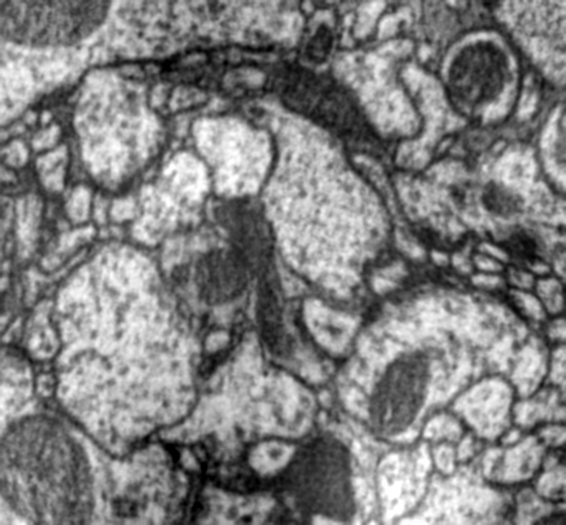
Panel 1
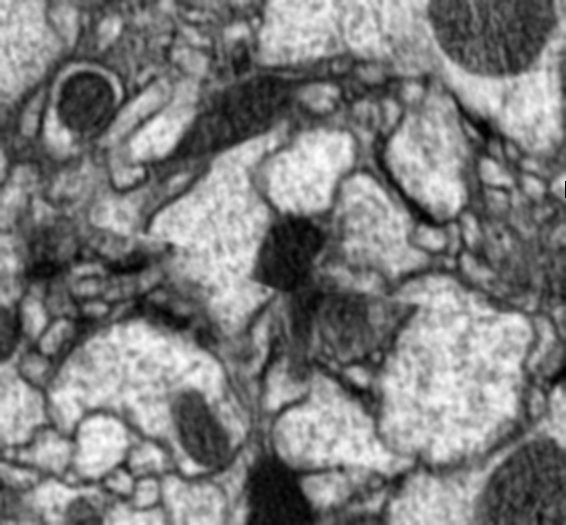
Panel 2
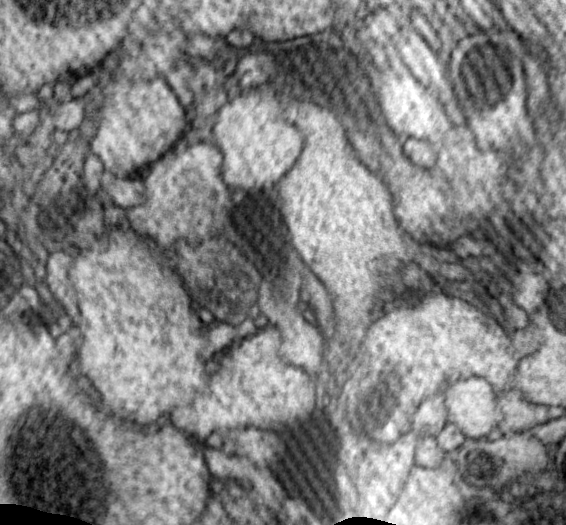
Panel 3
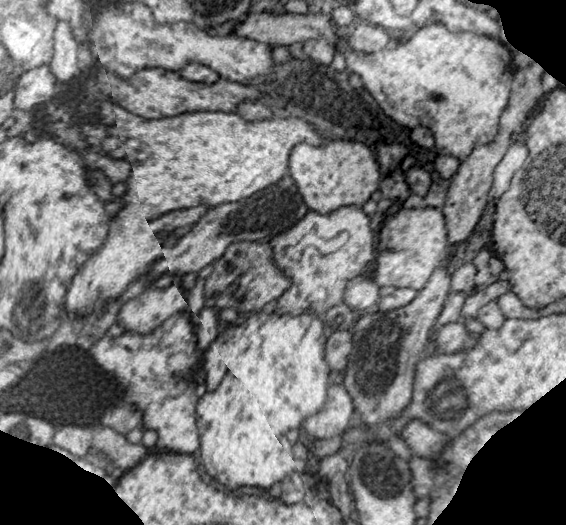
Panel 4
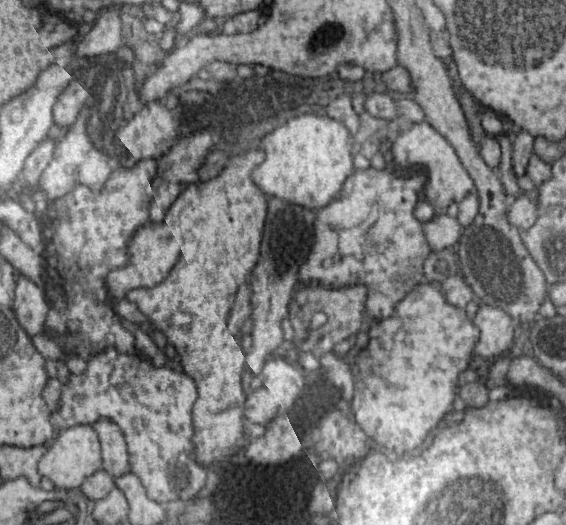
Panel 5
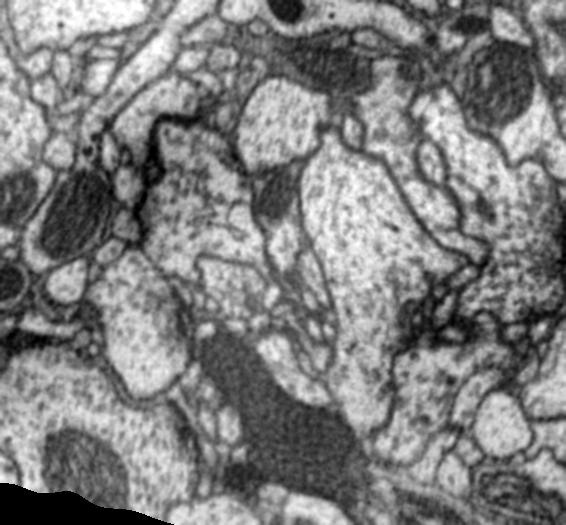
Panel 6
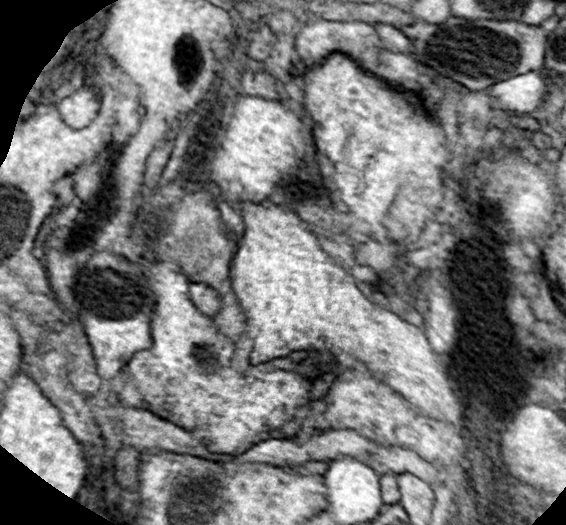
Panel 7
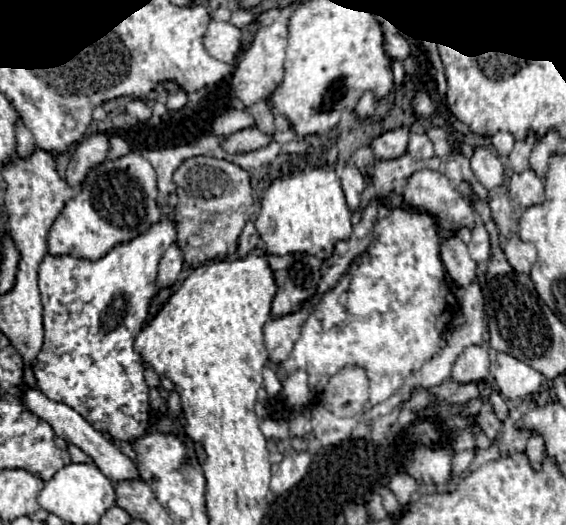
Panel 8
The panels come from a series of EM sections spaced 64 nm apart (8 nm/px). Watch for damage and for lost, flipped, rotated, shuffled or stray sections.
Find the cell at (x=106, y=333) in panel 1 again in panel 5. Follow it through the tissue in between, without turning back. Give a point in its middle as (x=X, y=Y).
(x=406, y=381)

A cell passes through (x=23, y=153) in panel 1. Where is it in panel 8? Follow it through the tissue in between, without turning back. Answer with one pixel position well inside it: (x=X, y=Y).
(x=526, y=189)

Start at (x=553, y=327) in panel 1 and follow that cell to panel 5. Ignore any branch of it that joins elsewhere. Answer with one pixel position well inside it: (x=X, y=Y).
(x=51, y=394)

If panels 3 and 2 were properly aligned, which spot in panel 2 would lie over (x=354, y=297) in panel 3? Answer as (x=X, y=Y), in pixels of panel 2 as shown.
(x=229, y=327)

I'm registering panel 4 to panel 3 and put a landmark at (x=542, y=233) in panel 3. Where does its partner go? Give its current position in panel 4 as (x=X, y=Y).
(x=66, y=44)

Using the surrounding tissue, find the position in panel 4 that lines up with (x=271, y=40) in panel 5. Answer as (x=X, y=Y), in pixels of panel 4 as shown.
(x=384, y=65)

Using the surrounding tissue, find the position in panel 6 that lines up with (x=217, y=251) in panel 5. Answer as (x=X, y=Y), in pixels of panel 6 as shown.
(x=341, y=226)

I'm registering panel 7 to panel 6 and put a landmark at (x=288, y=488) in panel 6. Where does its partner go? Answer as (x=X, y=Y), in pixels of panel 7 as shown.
(x=531, y=399)

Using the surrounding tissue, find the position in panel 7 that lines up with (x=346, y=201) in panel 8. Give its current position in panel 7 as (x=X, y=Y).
(x=266, y=101)

